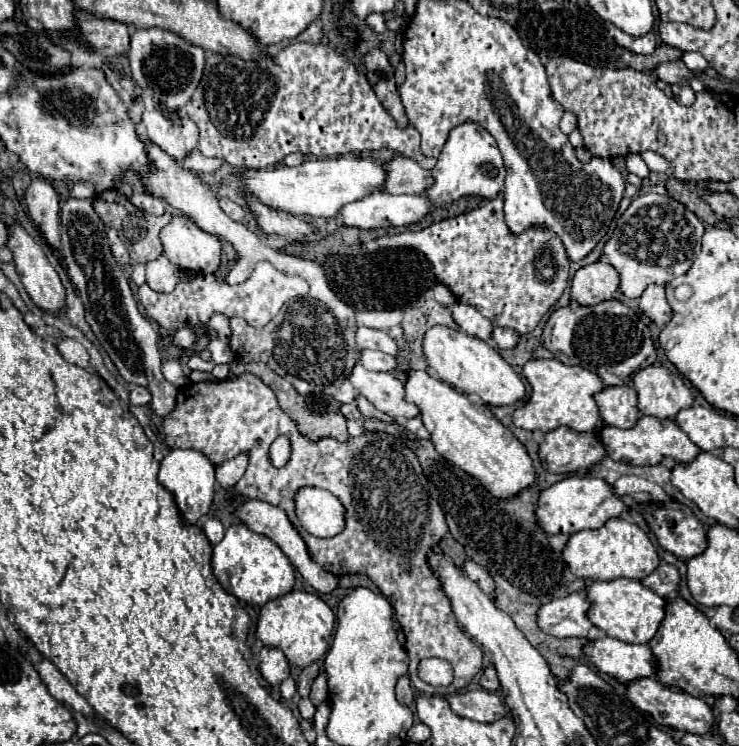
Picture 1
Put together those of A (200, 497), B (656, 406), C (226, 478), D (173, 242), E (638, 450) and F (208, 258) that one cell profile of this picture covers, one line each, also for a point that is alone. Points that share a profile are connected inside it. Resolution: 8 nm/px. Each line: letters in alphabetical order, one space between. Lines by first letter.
A
B
C
D F
E

